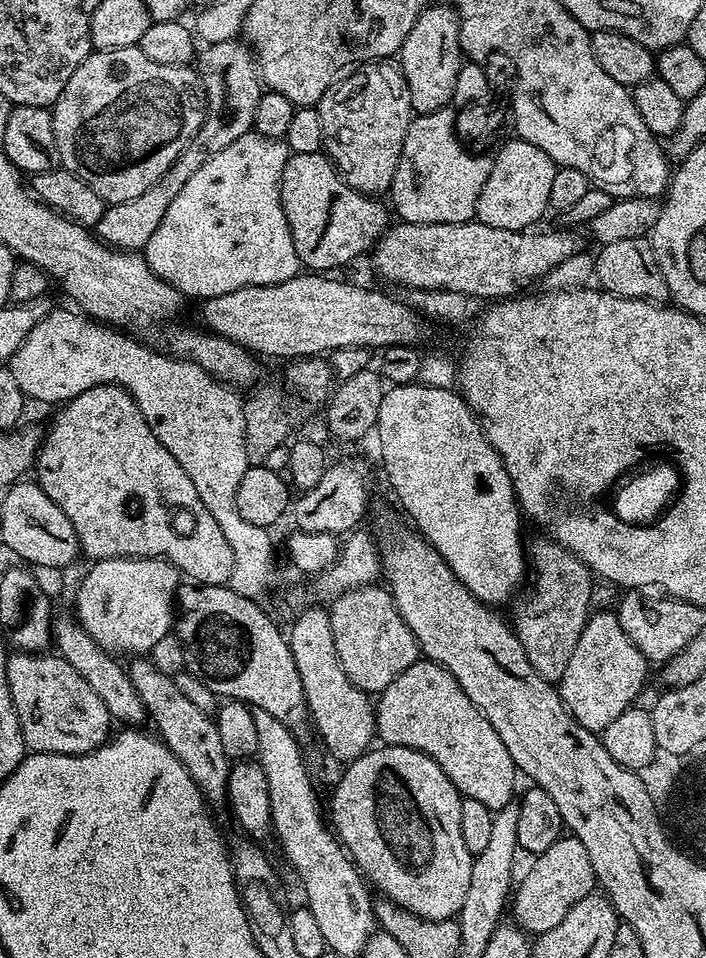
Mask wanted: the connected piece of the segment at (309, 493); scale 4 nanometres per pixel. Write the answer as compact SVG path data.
M340 460L337 464L336 461L329 463L326 474L322 474L322 482L295 497L290 508L291 515L296 515L295 527L301 532L330 534L337 538L359 529L360 519L368 508L368 479L371 476L372 472L364 460Z

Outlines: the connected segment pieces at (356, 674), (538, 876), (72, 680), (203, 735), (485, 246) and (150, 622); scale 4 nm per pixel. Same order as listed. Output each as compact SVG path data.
M366 584L351 588L348 592L341 592L331 603L328 613L330 614L330 627L334 630L334 646L338 650L342 670L346 670L346 678L350 678L354 686L358 686L363 692L369 694L379 693L386 686L390 686L390 682L394 682L394 678L398 678L402 670L416 663L421 655L420 647L410 626L406 626L402 614L398 614L398 606L387 587Z
M571 834L561 835L560 840L554 842L554 846L550 846L550 850L539 853L533 860L536 861L533 862L532 869L521 880L519 877L515 885L514 895L510 900L510 912L512 910L516 915L515 923L525 932L539 934L546 930L554 930L554 926L558 926L558 922L562 922L562 918L570 914L575 904L582 902L582 898L593 895L598 881L594 874L594 866L590 866L590 854L586 854L586 846L582 846L582 842L578 842L578 838Z
M13 651L8 658L6 678L10 686L10 698L14 702L14 710L18 714L18 722L22 730L24 747L29 753L53 752L67 756L81 756L83 752L93 752L109 739L108 727L114 724L111 714L106 710L106 702L90 690L90 682L70 666L59 654L37 654L34 652Z
M136 658L133 664L127 665L130 682L134 682L134 690L138 698L142 698L145 713L156 723L155 731L172 753L186 766L190 778L200 788L205 801L209 805L225 803L228 800L228 778L230 761L222 750L222 738L218 738L218 726L209 713L198 710L186 694L176 685L171 675L158 670L151 659Z
M467 220L466 222L458 222L457 224L406 224L396 222L389 227L388 231L381 236L380 241L370 253L372 259L372 268L384 280L389 280L392 284L405 284L411 290L419 290L421 292L461 292L462 295L469 298L477 298L481 296L484 302L499 302L505 298L515 297L517 294L523 293L531 286L535 280L543 281L550 274L550 270L554 270L554 266L558 266L558 262L566 262L566 258L574 258L574 254L585 251L586 244L580 236L575 236L575 231L560 230L564 232L536 232L540 230L525 230L515 232L514 230L498 230L498 226L486 226L476 220Z
M119 556L98 560L76 592L74 615L86 634L110 654L148 654L174 628L174 601L182 574L168 560Z

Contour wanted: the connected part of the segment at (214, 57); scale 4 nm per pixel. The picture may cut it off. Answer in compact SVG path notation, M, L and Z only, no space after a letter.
M240 38L204 44L199 49L194 67L200 74L200 81L204 83L204 120L182 154L178 154L174 166L170 166L170 170L166 170L166 174L162 174L162 178L158 178L158 182L146 190L146 194L138 194L138 198L105 207L102 218L94 225L94 232L110 248L125 252L147 249L154 230L158 230L162 218L166 218L170 202L174 202L174 198L182 191L182 186L186 186L186 181L214 154L226 150L230 142L238 142L242 134L253 131L252 123L254 112L258 110L262 81L260 66L251 47Z

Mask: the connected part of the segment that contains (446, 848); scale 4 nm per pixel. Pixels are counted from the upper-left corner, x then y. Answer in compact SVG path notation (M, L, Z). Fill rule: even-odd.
M393 744L383 746L373 746L367 752L363 752L358 759L351 761L348 768L340 776L340 781L336 784L336 789L332 792L332 812L330 808L330 824L334 829L339 841L344 846L345 852L352 858L352 863L360 870L360 875L379 895L386 900L392 900L398 906L410 910L415 916L421 916L423 920L451 920L459 917L462 910L462 902L466 902L466 889L470 887L470 870L474 853L466 850L466 842L462 842L462 810L460 809L461 794L446 778L442 766L434 762L426 753L419 752L413 748L403 748Z

